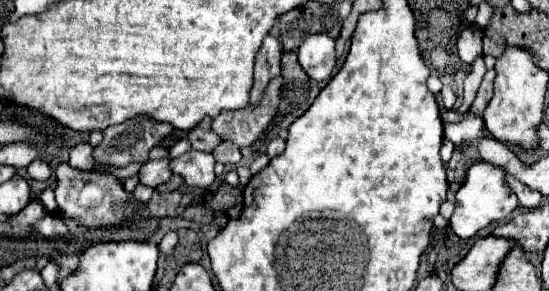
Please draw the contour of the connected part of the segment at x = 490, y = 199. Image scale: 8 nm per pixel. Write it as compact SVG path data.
M475 163L469 173L467 173L467 181L461 185L461 189L457 191L457 207L449 219L451 231L459 237L459 239L471 239L479 229L491 225L493 221L501 221L505 217L509 217L517 207L517 195L509 189L509 185L505 183L505 171L501 167L495 167L491 163Z

